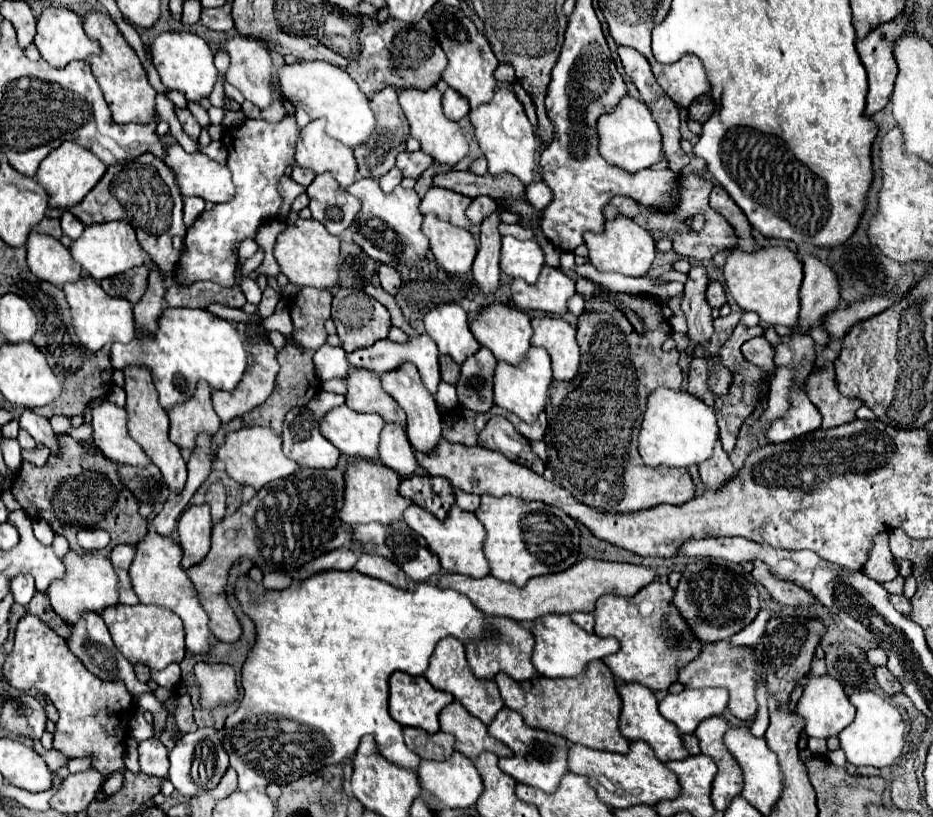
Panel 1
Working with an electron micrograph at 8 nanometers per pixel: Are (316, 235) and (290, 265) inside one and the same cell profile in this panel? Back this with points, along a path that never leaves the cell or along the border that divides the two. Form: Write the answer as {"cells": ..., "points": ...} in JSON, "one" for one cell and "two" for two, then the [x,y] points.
{"cells":"one","points":[[305,253]]}

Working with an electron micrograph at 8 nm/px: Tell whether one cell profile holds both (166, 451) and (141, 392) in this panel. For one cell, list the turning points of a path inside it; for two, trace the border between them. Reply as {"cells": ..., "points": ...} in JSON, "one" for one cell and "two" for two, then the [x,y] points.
{"cells":"one","points":[[145,422]]}

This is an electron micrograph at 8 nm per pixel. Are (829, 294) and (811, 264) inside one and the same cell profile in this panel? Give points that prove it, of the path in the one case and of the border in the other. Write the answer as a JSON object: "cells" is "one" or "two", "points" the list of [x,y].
{"cells":"one","points":[[825,282]]}

